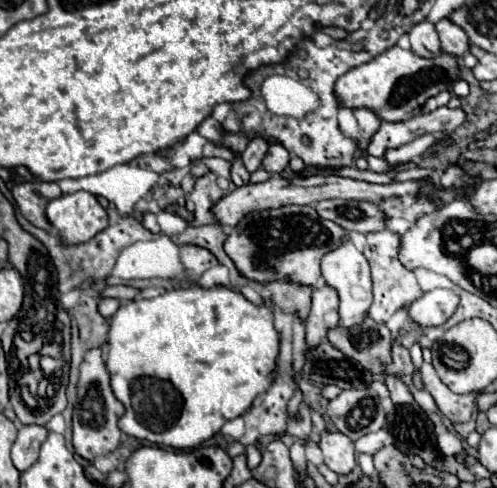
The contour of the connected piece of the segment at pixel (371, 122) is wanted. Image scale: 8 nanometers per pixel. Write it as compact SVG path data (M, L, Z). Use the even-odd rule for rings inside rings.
M360 108L360 110L354 110L354 116L358 120L358 126L360 126L360 134L362 138L370 140L378 128L380 128L380 120L376 118L376 114L372 110L366 110L366 108Z

